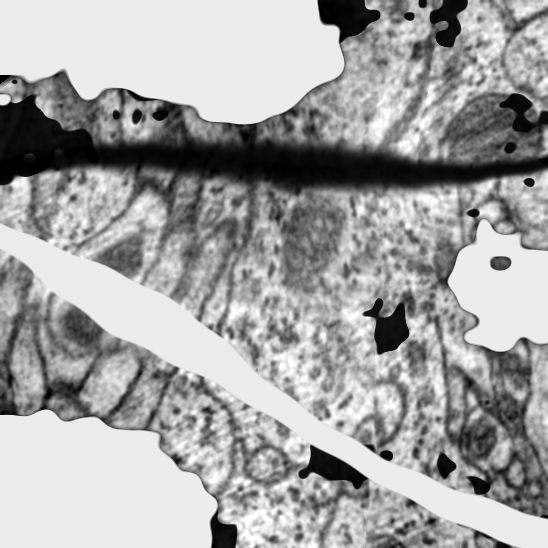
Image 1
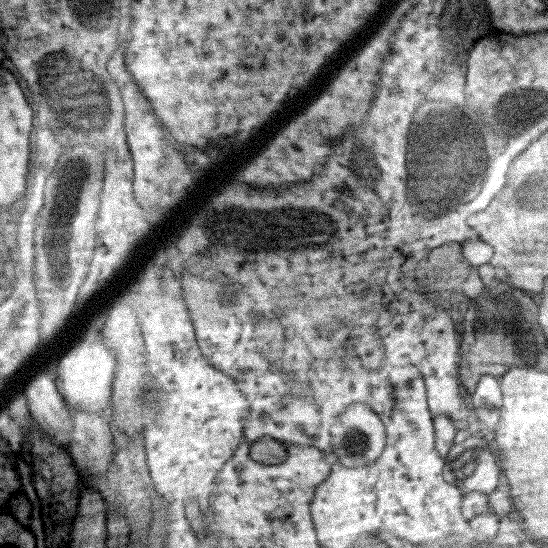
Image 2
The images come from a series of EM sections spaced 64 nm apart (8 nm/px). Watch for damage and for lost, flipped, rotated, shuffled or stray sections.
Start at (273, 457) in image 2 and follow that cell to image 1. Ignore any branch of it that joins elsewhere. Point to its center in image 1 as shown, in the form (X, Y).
(267, 465)

